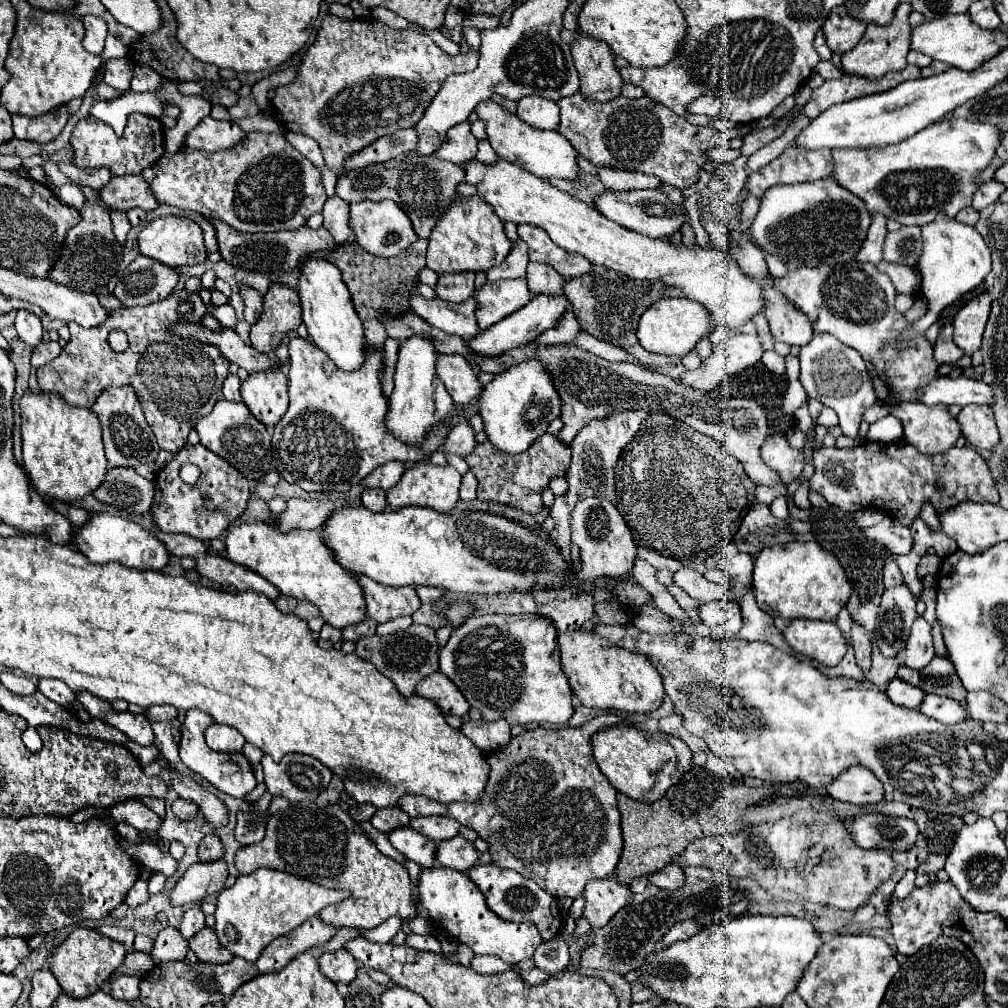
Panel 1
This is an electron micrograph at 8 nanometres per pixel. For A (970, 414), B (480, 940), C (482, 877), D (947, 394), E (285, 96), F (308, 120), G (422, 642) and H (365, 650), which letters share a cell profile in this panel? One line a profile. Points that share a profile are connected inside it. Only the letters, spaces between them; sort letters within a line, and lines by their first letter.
A
B
C
D
E F
G H

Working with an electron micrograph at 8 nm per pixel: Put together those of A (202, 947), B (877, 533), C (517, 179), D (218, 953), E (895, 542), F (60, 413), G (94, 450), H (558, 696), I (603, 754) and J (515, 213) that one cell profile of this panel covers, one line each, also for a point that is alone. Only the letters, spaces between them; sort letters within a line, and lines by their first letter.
A D
B E
C J
F G
H
I

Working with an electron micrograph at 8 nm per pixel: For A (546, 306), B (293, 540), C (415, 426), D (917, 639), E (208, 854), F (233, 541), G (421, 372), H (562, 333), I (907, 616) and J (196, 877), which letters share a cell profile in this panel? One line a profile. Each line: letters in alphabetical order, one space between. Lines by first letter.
A
B F
C G
D
E
H
I
J

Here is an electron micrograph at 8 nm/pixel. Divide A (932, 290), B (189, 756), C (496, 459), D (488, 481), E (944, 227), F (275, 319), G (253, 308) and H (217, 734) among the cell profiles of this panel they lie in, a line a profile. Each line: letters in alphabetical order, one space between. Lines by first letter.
A E
B
C D
F
G
H

